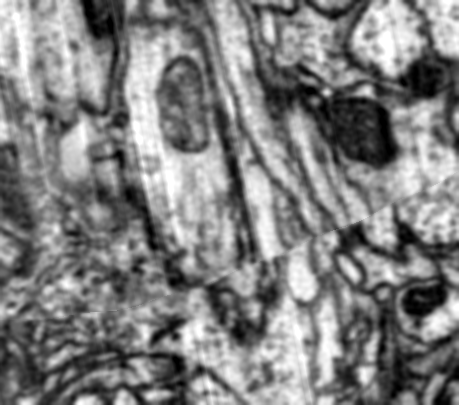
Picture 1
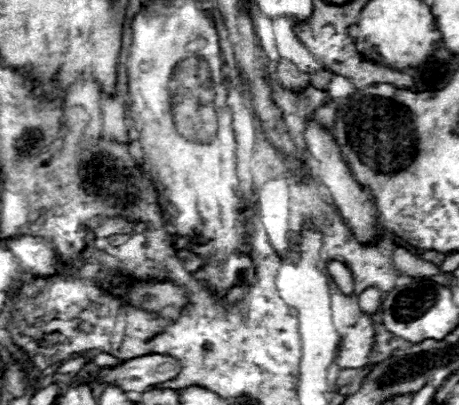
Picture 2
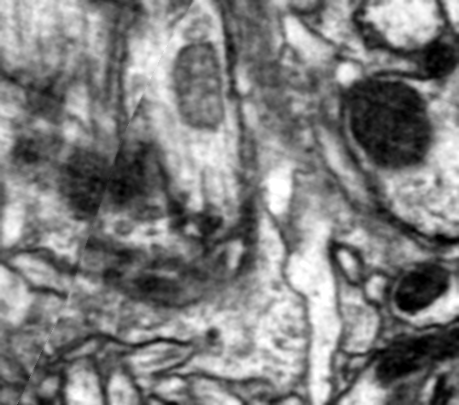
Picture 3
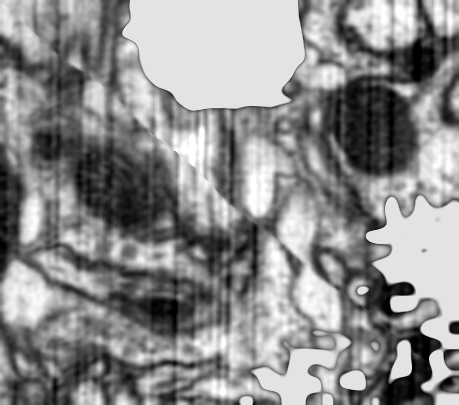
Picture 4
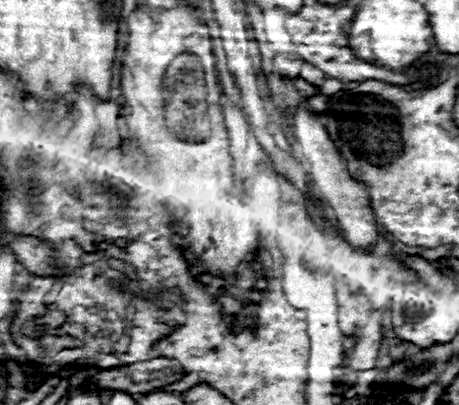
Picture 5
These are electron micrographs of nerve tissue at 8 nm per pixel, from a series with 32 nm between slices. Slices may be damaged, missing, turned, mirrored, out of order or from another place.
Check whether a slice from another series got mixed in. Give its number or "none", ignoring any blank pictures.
none

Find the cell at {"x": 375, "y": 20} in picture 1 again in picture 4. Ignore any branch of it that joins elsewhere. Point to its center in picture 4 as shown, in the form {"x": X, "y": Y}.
{"x": 384, "y": 16}

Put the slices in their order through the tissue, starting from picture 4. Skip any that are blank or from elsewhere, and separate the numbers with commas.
4, 3, 2, 5, 1

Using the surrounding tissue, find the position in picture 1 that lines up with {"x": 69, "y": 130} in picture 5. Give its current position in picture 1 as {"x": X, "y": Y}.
{"x": 66, "y": 134}

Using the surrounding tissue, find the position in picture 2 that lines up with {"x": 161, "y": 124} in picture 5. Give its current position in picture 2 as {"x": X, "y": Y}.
{"x": 169, "y": 127}

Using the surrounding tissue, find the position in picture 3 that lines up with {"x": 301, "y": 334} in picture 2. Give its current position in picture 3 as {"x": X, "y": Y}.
{"x": 307, "y": 321}

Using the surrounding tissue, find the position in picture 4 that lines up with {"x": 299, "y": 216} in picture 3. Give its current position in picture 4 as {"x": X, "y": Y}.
{"x": 281, "y": 219}

